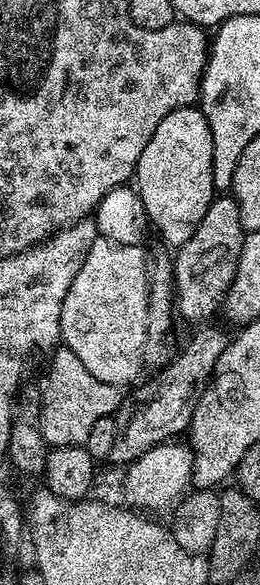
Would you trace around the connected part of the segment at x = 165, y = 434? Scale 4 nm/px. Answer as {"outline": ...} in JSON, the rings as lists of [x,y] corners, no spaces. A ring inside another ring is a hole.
{"outline":[[[215,323],[200,324],[196,328],[199,330],[188,339],[187,346],[160,373],[153,374],[144,385],[136,384],[136,389],[120,400],[113,414],[117,435],[113,438],[109,456],[112,462],[130,463],[155,445],[178,438],[178,433],[186,434],[190,430],[195,403],[211,380],[215,363],[229,340],[229,333],[221,326],[211,324]]]}

